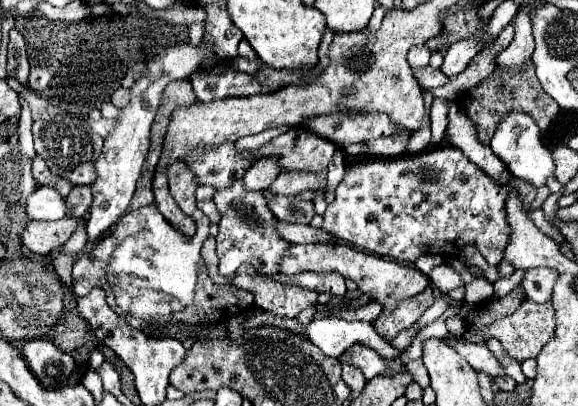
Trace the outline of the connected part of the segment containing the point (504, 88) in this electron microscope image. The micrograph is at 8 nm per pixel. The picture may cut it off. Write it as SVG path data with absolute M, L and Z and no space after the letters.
M528 62L528 66L524 66L522 70L514 70L514 68L496 68L488 78L484 78L474 90L468 92L470 100L458 100L460 108L466 110L466 116L470 118L470 122L476 126L476 136L482 144L490 144L490 138L496 130L496 122L500 122L500 118L504 118L504 114L508 112L526 112L534 118L534 122L546 130L550 126L550 122L554 120L554 116L560 112L560 106L556 106L556 100L550 98L548 94L544 94L536 74L534 74L534 64Z

